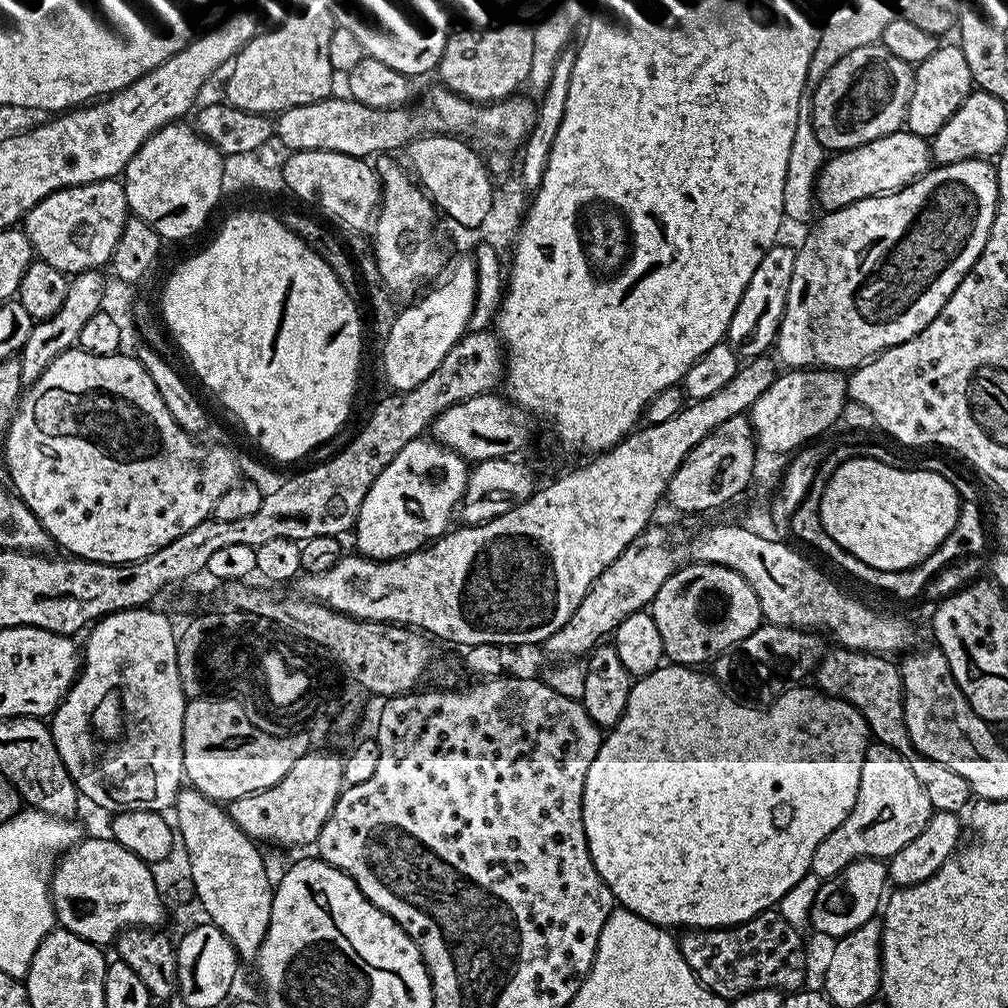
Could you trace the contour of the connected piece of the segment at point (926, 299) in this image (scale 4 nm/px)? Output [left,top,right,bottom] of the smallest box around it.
[774,158,996,370]

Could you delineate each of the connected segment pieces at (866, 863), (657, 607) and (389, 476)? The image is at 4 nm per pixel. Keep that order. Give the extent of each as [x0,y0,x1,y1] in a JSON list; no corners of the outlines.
[[808,856,889,938],[650,562,762,666],[354,438,469,560]]

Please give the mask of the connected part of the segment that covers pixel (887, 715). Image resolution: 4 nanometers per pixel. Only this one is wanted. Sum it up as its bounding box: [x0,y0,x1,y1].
[814,646,973,813]

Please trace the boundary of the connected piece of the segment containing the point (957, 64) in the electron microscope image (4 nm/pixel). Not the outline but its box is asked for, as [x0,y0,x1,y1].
[904,42,974,138]

